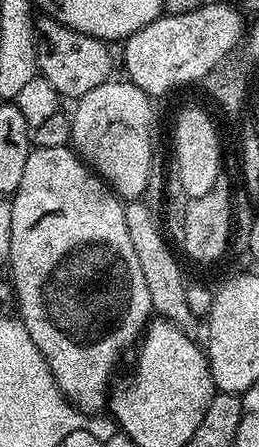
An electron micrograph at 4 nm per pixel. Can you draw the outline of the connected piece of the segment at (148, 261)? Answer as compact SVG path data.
M142 199L130 201L130 203L128 203L126 207L124 207L123 213L125 214L125 226L129 226L129 239L133 241L133 251L137 253L137 262L141 262L141 275L145 277L145 286L149 286L149 298L151 299L151 306L152 309L154 310L154 313L158 317L161 317L162 319L168 320L169 322L173 322L175 325L178 326L178 328L181 329L181 331L183 331L183 333L185 333L185 335L194 337L196 335L195 327L197 327L198 324L200 327L201 320L200 317L197 317L193 314L193 310L189 310L189 302L187 301L188 281L186 279L183 280L183 268L181 265L179 265L180 257L177 255L177 252L176 252L177 257L175 257L174 250L171 249L169 245L167 245L167 240L165 237L163 237L163 228L161 225L159 225L159 220L158 220L160 219L160 217L153 210L149 210L149 206L144 204Z

